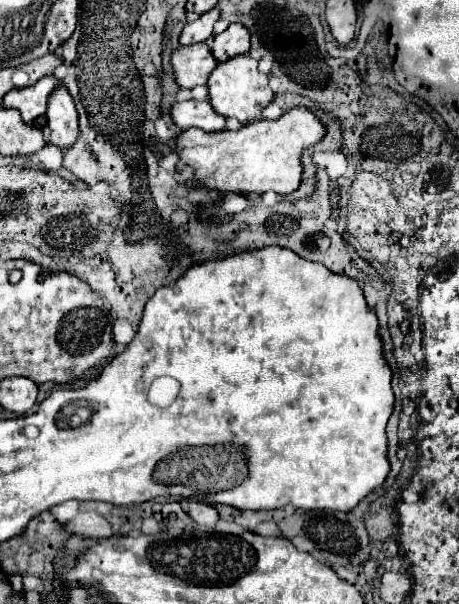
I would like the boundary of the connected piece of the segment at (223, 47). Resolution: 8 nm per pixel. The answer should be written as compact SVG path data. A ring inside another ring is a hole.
M232 23L220 35L214 35L212 53L218 61L226 61L250 51L250 31L242 23Z

